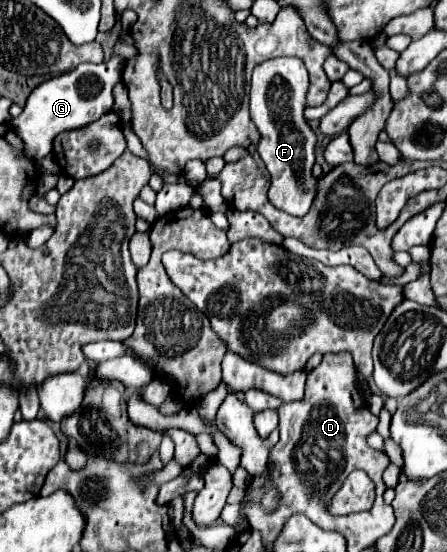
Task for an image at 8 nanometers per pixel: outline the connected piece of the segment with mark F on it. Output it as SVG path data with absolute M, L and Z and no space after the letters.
M276 57L260 63L252 73L250 83L250 119L260 133L258 153L270 173L272 185L270 201L296 217L308 213L316 195L316 181L312 177L316 133L304 117L308 93L308 71L296 57Z

